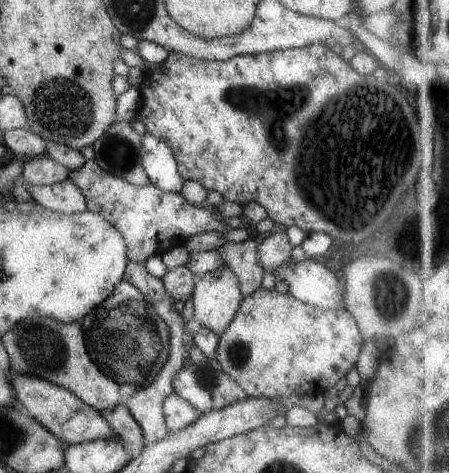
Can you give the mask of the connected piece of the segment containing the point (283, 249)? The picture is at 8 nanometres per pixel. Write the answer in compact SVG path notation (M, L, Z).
M284 230L270 232L266 238L258 240L257 262L264 271L272 272L289 259L292 246Z

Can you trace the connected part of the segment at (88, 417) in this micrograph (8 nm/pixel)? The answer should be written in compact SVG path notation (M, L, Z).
M12 374L11 388L15 392L15 398L20 404L22 411L26 412L30 418L36 420L44 426L51 434L60 438L65 444L75 444L81 442L91 442L91 440L107 440L107 438L117 437L109 428L109 424L103 420L91 406L87 406L64 388L58 387L43 378L37 376L27 376L27 374Z

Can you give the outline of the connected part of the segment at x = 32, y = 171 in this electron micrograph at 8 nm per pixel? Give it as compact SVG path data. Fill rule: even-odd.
M45 153L41 156L24 159L22 163L22 176L27 184L51 185L67 179L68 174L69 171L65 166L57 164Z

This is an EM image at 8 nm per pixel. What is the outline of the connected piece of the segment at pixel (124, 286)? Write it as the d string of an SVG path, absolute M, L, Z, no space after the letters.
M121 280L101 306L95 306L80 319L84 344L97 368L118 385L147 386L167 360L169 330L160 322L153 306L126 280Z

